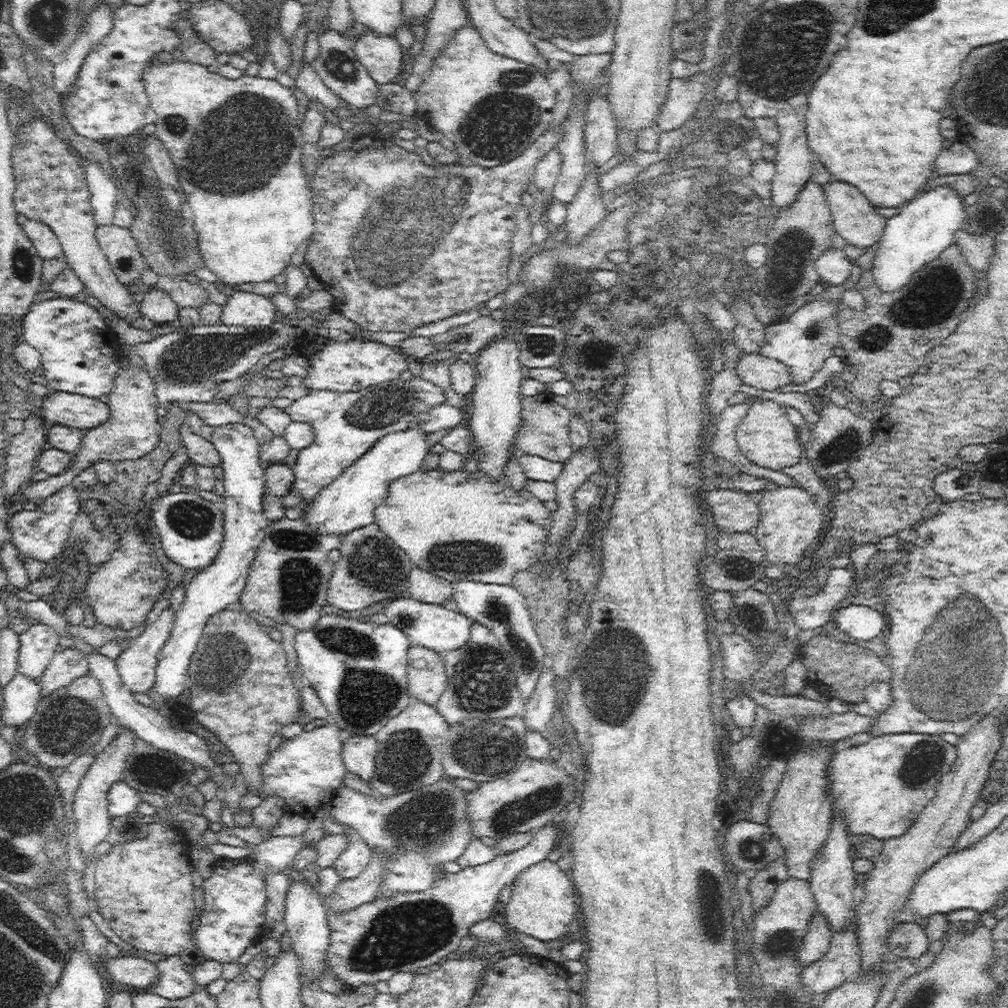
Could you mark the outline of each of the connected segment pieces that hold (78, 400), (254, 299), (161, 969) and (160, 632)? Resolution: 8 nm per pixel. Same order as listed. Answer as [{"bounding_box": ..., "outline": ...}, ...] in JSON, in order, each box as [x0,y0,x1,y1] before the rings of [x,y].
[{"bounding_box":[37,391,110,430],"outline":[[[51,391],[44,398],[38,398],[37,404],[42,407],[42,418],[48,424],[88,430],[110,418],[110,407],[104,398]]]},{"bounding_box":[222,291,278,326],"outline":[[[238,291],[228,293],[227,303],[222,308],[222,323],[227,326],[269,326],[275,322],[278,311],[267,296]]]},{"bounding_box":[150,955,199,999],"outline":[[[178,955],[166,957],[156,963],[158,980],[150,986],[151,993],[166,999],[186,998],[199,988],[190,972],[184,970],[184,962]]]},{"bounding_box":[117,607,175,693],"outline":[[[170,607],[164,609],[117,659],[123,685],[133,693],[148,692],[154,686],[158,654],[170,636],[175,612]]]}]

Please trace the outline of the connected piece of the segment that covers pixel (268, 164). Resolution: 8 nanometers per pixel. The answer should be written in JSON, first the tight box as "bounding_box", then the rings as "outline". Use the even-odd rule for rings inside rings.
{"bounding_box":[144,59,301,194],"outline":[[[152,59],[144,70],[144,85],[152,109],[157,115],[154,136],[168,149],[178,172],[179,182],[190,182],[194,188],[212,190],[218,194],[234,194],[262,188],[268,184],[286,162],[290,150],[301,150],[298,141],[298,104],[292,89],[282,86],[276,80],[260,76],[244,75],[238,80],[228,80],[218,73],[212,73],[200,64],[190,62],[159,62]]]}

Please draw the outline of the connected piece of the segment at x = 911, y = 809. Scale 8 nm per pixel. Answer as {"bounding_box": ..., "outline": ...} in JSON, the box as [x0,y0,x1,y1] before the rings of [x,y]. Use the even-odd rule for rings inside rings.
{"bounding_box":[826,735,956,841],"outline":[[[873,735],[864,744],[833,753],[826,770],[833,809],[844,817],[850,835],[870,834],[883,841],[902,836],[935,798],[938,783],[956,758],[956,747],[940,735]]]}

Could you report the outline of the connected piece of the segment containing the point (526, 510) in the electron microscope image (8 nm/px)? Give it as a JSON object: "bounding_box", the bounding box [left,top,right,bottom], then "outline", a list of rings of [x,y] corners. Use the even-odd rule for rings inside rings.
{"bounding_box":[374,467,552,586],"outline":[[[464,467],[454,472],[421,468],[397,478],[390,483],[386,498],[374,510],[374,515],[375,525],[406,552],[414,570],[430,572],[450,584],[466,578],[473,582],[512,586],[515,574],[528,570],[544,558],[547,538],[552,529],[549,508],[530,494],[527,486],[522,490],[514,490],[504,476],[495,480],[483,470],[466,473]]]}

